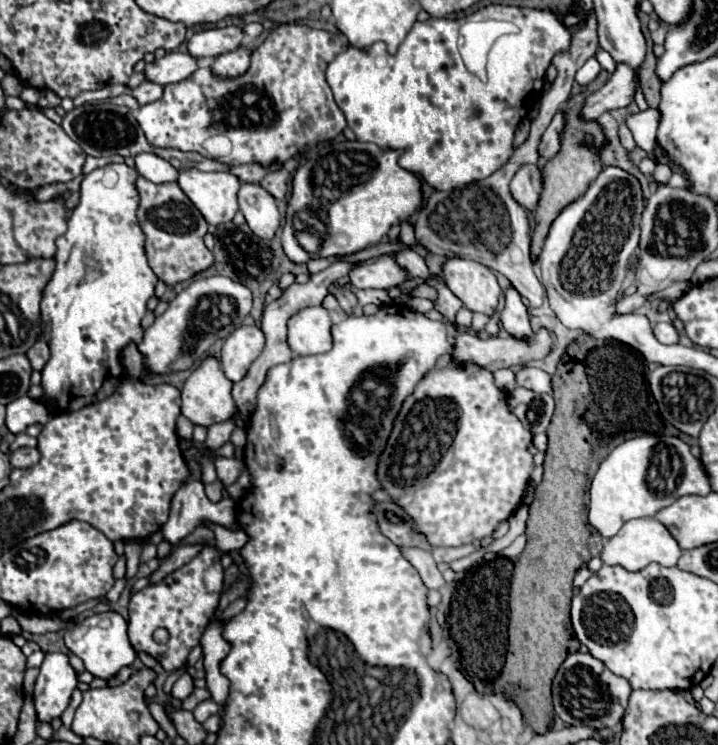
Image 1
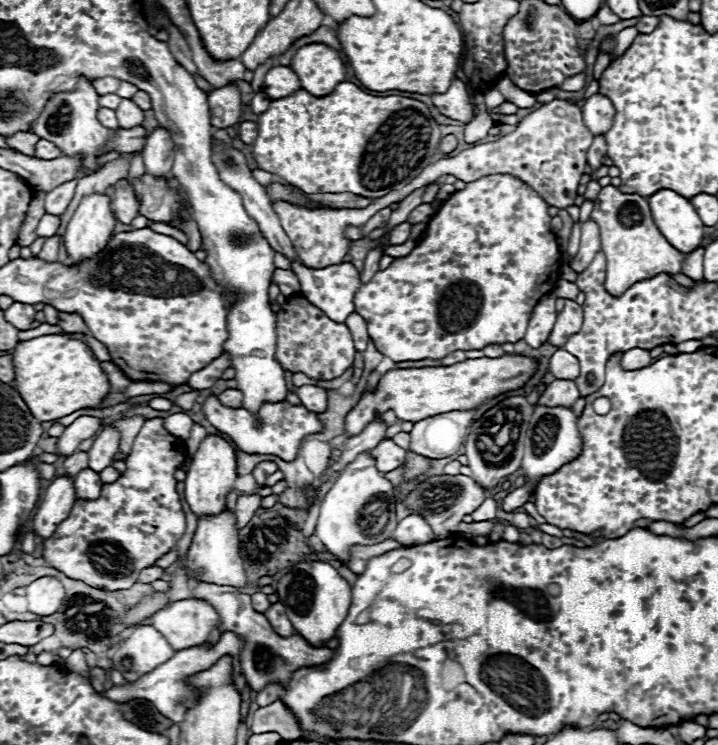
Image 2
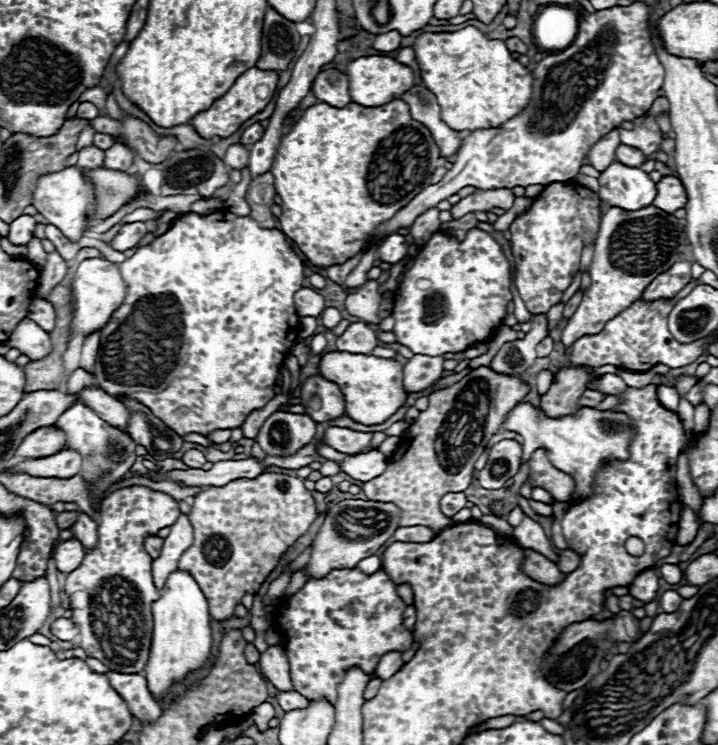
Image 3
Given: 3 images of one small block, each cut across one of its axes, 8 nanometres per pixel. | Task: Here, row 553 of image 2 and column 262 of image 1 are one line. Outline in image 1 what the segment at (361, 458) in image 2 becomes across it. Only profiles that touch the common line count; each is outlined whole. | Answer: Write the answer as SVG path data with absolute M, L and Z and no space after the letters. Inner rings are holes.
M238 326L222 346L222 372L230 382L240 382L264 348L264 332L258 326Z

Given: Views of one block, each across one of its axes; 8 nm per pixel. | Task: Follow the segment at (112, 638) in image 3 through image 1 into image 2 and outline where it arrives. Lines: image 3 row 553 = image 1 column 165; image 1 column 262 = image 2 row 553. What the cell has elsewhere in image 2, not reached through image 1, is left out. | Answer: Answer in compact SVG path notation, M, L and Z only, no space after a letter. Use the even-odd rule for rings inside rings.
M162 418L146 420L142 430L138 432L132 450L126 458L126 470L122 476L112 482L104 484L102 492L96 500L76 500L70 516L58 524L56 532L42 542L42 558L48 562L48 566L60 570L68 578L82 580L84 584L98 588L98 590L126 590L132 584L138 582L140 570L154 566L154 562L170 552L176 542L182 538L186 528L186 516L180 504L180 496L176 492L176 478L174 470L180 468L180 464L188 458L184 440L170 434Z

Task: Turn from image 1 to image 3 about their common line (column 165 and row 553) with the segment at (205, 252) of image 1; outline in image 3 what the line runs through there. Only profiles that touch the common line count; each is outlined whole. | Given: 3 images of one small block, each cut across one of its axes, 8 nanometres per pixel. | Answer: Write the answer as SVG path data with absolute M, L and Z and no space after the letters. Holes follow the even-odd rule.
M260 474L256 478L232 480L226 486L206 486L194 496L194 504L188 514L188 520L194 528L194 542L182 554L178 570L188 572L196 580L208 598L208 612L212 620L228 620L234 616L234 610L242 602L244 594L258 592L260 584L276 568L280 556L312 526L316 516L316 502L300 478L284 474Z

